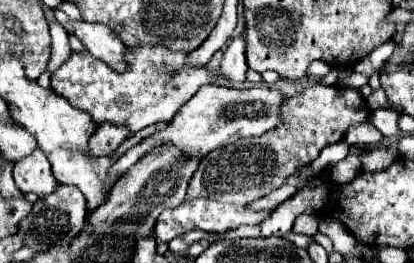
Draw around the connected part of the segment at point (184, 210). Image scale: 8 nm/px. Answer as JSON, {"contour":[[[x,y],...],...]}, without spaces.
{"contour":[[[196,198],[196,200],[184,200],[178,208],[174,210],[164,210],[154,226],[156,232],[156,242],[170,242],[176,236],[182,236],[190,230],[204,230],[204,232],[212,232],[212,234],[222,234],[226,230],[238,228],[242,224],[260,224],[266,216],[270,216],[272,210],[266,212],[254,212],[248,210],[246,206],[236,206],[236,204],[220,204],[216,200],[208,200],[208,198]]]}

